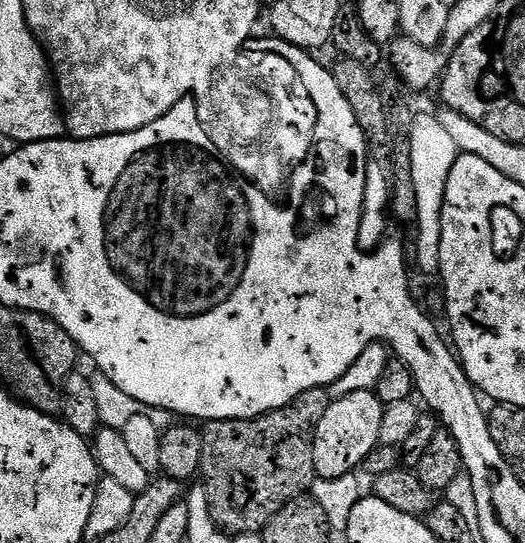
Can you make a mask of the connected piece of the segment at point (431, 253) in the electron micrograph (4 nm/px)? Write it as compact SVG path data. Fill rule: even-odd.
M415 114L411 131L412 141L412 174L413 185L417 194L417 212L419 221L416 226L416 244L418 254L416 262L426 275L438 275L440 265L440 233L442 232L442 210L444 209L444 189L448 185L448 173L452 173L452 165L456 165L459 157L456 141L452 141L448 129L440 125L437 114Z

